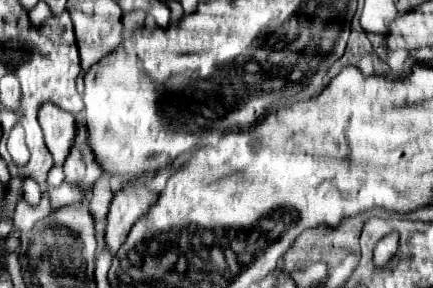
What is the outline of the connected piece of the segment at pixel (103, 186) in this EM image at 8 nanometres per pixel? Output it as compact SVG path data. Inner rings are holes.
M103 172L101 178L93 184L91 188L91 200L89 200L89 210L91 214L99 220L99 218L105 218L107 216L107 210L109 210L109 202L113 198L113 192L111 192L111 174L109 172Z

